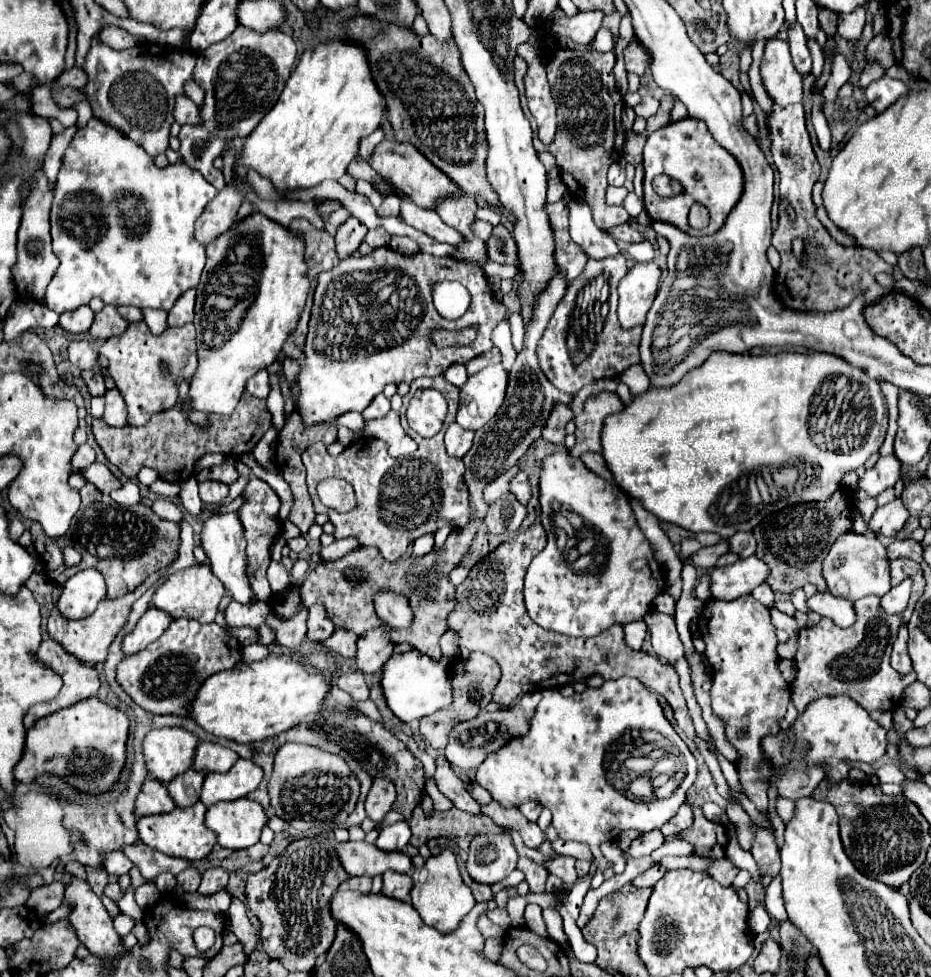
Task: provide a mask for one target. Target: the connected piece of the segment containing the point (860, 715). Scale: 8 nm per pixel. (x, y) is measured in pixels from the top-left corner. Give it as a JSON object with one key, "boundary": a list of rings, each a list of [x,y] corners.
{"boundary":[[[820,697],[808,703],[804,713],[796,721],[776,735],[766,735],[760,741],[766,759],[772,759],[772,769],[802,769],[804,765],[820,765],[824,769],[826,781],[848,779],[848,761],[874,763],[882,759],[886,749],[886,729],[870,719],[854,699],[848,697]]]}

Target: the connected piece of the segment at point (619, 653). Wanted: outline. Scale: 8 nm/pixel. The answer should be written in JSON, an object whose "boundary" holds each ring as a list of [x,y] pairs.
{"boundary":[[[532,525],[516,539],[502,543],[494,553],[472,567],[468,579],[456,587],[456,609],[448,617],[448,625],[460,633],[460,647],[480,651],[498,661],[502,679],[494,691],[494,703],[514,705],[524,693],[562,687],[584,681],[592,675],[616,679],[622,675],[636,677],[648,689],[660,693],[674,709],[678,727],[690,741],[696,741],[694,725],[688,715],[686,699],[678,685],[678,675],[672,665],[650,657],[644,651],[634,651],[624,643],[622,625],[614,623],[608,631],[596,637],[566,637],[546,631],[532,623],[524,607],[524,575],[530,561],[546,547],[546,533],[542,525]]]}

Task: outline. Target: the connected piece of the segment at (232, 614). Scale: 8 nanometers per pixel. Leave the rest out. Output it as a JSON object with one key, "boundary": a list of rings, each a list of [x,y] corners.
{"boundary":[[[234,599],[228,603],[224,615],[226,615],[226,623],[232,627],[260,627],[266,619],[266,615],[272,613],[268,601],[256,601],[252,603],[252,607],[244,607],[242,603],[236,603]]]}

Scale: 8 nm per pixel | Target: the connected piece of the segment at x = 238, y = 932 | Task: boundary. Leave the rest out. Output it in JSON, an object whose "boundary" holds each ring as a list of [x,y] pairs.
{"boundary":[[[234,897],[226,917],[228,917],[228,931],[232,931],[238,937],[238,941],[244,945],[246,955],[250,955],[256,949],[258,939],[256,939],[256,929],[254,929],[254,925],[248,919],[246,905],[240,899]]]}

